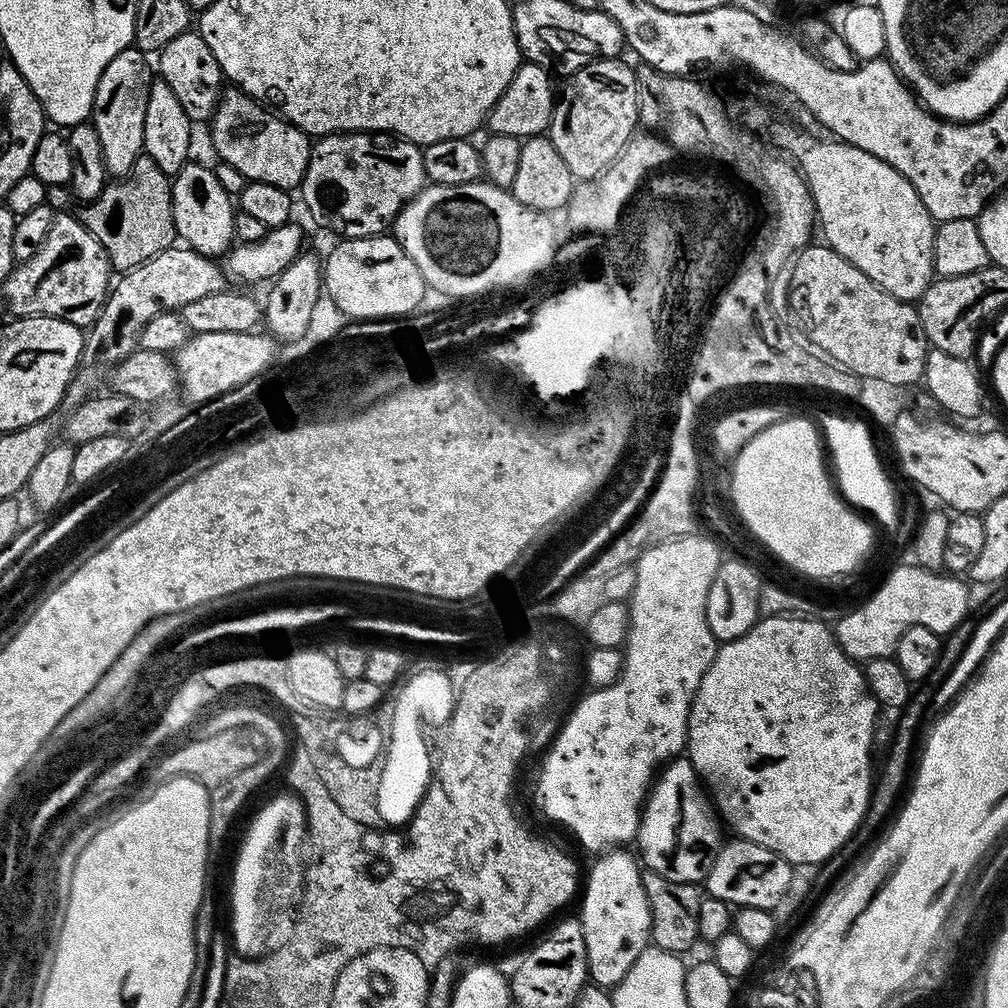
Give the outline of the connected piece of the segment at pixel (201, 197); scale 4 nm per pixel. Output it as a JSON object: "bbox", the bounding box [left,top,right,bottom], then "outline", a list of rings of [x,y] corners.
{"bbox":[171,162,234,257],"outline":[[[189,162],[182,171],[171,177],[171,182],[177,237],[187,247],[201,252],[203,256],[223,257],[234,244],[234,200],[226,190],[222,190],[222,182],[218,182],[215,171],[204,164]]]}

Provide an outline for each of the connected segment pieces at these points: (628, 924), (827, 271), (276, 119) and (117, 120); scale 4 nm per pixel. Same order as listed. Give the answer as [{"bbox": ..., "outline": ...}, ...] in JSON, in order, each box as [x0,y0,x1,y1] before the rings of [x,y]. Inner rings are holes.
[{"bbox":[578,850,652,990],"outline":[[[613,850],[597,855],[588,872],[588,881],[585,884],[583,881],[582,884],[584,901],[580,904],[578,919],[586,938],[588,975],[591,983],[598,984],[605,990],[615,988],[618,982],[622,982],[622,978],[626,978],[630,966],[638,962],[638,954],[642,954],[642,950],[649,947],[652,939],[650,902],[646,902],[646,890],[642,886],[642,868],[637,857],[633,853],[632,856],[628,850]]]},{"bbox":[790,244,930,386],"outline":[[[820,244],[804,247],[790,264],[792,304],[799,319],[809,326],[810,338],[817,349],[857,376],[878,378],[893,386],[919,385],[930,345],[920,325],[917,305],[894,298],[866,278],[858,266],[842,258],[842,254]]]},{"bbox":[210,91,312,189],"outline":[[[228,91],[221,95],[220,105],[210,121],[212,148],[220,155],[219,159],[239,170],[245,181],[257,180],[279,188],[299,189],[312,153],[309,137],[302,129],[295,128],[283,116],[244,92]]]},{"bbox":[90,46,154,177],"outline":[[[135,46],[124,48],[102,70],[102,78],[96,87],[90,122],[98,130],[98,139],[102,142],[104,166],[109,177],[124,176],[130,166],[144,150],[144,123],[146,122],[146,102],[148,88],[154,79],[154,72],[148,69],[145,53]]]}]

